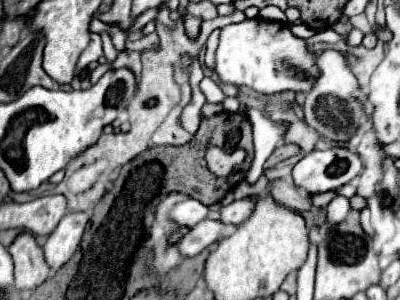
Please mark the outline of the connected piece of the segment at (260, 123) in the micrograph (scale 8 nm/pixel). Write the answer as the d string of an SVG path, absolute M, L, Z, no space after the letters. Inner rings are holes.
M249 109L247 117L253 125L253 139L255 139L255 159L253 159L251 169L247 173L247 181L255 183L259 179L259 175L263 173L265 161L269 159L269 155L273 153L277 143L283 139L285 125L279 125L271 119L265 119L261 115L261 111L257 111L257 109Z

